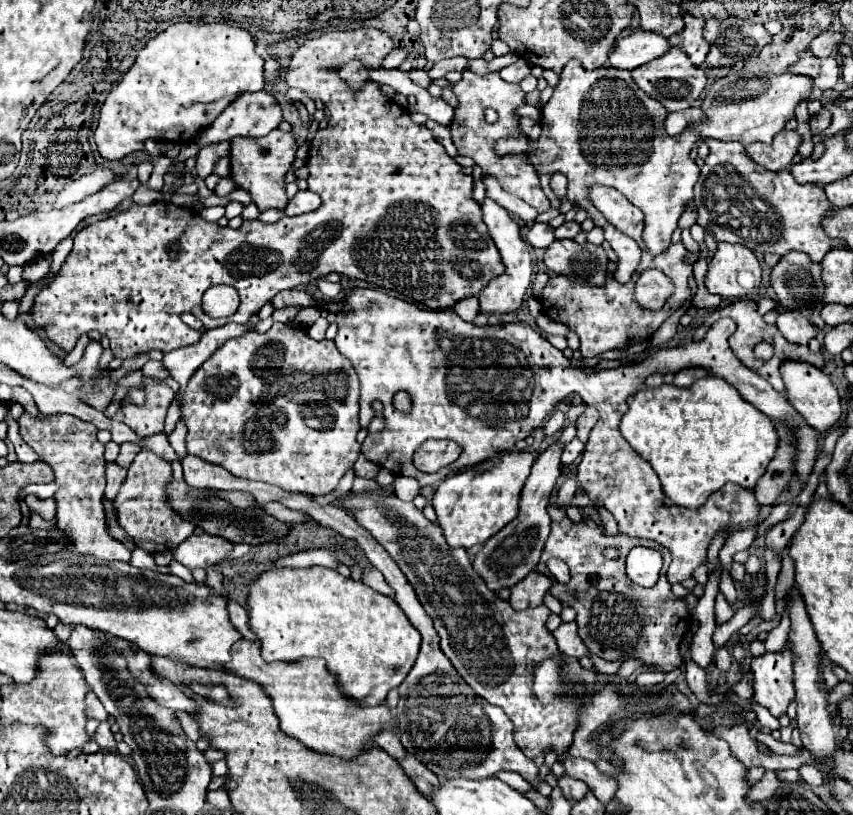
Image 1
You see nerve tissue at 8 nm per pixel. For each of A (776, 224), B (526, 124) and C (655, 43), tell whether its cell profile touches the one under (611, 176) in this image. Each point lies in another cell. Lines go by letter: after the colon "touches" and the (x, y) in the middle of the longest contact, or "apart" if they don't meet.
A: touches (695, 184)
B: touches (538, 135)
C: touches (618, 68)

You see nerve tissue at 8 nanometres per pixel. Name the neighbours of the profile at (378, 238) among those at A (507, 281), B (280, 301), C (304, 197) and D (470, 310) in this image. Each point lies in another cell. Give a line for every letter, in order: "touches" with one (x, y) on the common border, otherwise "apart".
A: touches (495, 247)
B: touches (282, 291)
C: touches (320, 203)
D: touches (464, 298)

